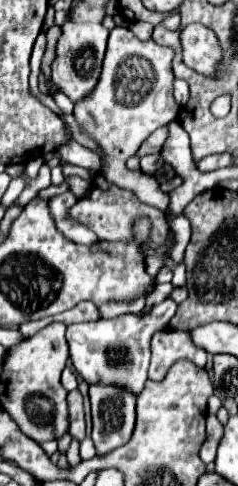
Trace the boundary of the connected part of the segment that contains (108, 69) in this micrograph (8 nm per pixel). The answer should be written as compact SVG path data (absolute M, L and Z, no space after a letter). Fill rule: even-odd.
M125 26L113 28L97 90L93 90L89 98L77 102L73 112L81 130L99 144L99 174L105 174L105 180L111 184L133 192L141 202L159 210L167 208L169 194L159 190L159 182L153 176L131 172L125 162L139 150L141 142L151 132L169 124L179 114L179 104L173 100L173 56L173 48L169 50L167 46L159 46L155 40L141 42Z

